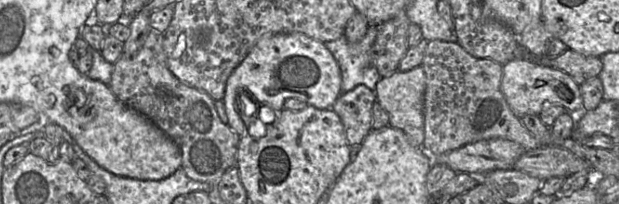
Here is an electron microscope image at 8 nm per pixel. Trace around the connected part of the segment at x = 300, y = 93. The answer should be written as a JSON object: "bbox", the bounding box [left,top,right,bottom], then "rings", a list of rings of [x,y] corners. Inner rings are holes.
{"bbox":[222,33,342,136],"rings":[[[303,33],[265,35],[258,40],[227,80],[222,101],[225,104],[228,125],[239,136],[248,134],[249,128],[244,122],[244,116],[246,117],[249,106],[265,103],[275,110],[282,110],[289,98],[299,99],[315,108],[331,109],[342,94],[341,83],[340,67],[323,42]],[[241,91],[245,91],[245,95],[239,103],[238,95]]]}

